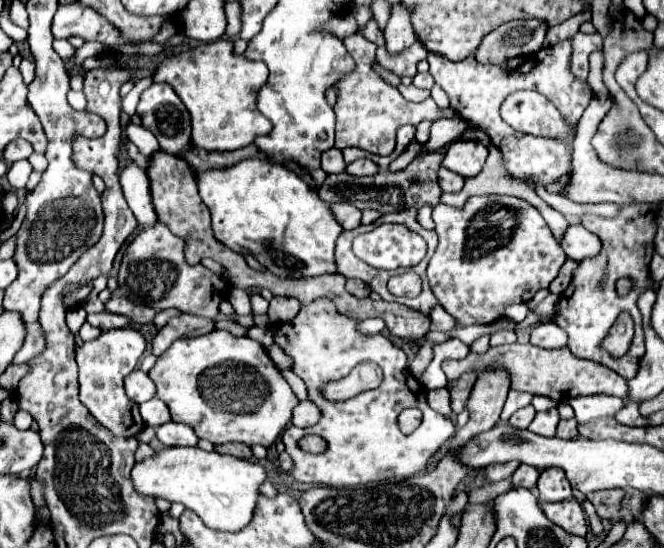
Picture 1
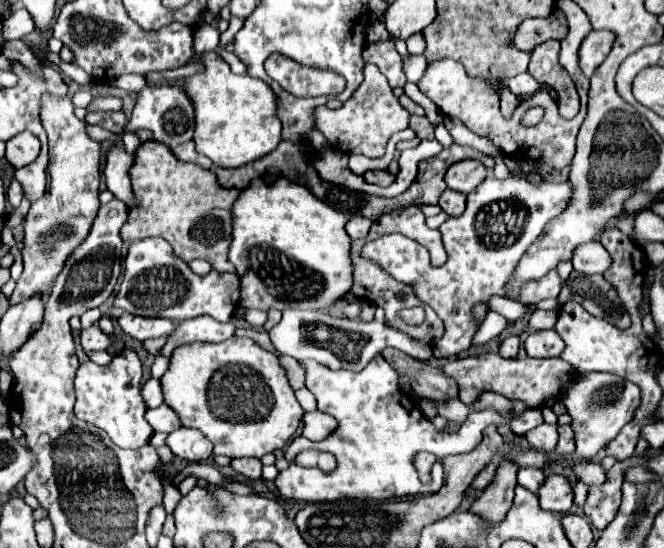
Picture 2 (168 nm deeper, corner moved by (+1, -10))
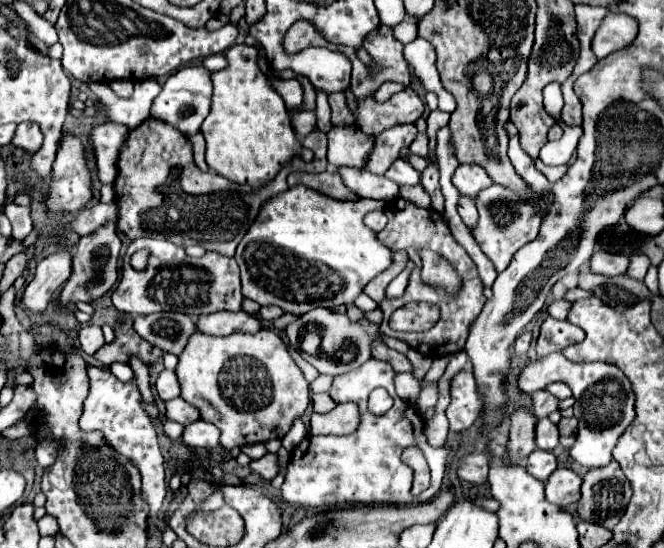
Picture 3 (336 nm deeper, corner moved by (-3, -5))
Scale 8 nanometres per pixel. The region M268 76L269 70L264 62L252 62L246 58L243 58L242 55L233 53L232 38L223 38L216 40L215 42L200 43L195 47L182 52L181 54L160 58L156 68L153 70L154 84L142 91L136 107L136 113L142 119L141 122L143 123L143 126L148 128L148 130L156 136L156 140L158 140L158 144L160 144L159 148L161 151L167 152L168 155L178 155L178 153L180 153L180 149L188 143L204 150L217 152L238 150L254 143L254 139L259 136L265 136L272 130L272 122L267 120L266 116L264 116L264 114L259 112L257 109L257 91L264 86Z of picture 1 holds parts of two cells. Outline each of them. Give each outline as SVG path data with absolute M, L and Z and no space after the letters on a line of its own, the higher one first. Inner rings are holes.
M232 38L215 42L200 43L181 54L162 57L153 70L154 83L172 86L191 116L191 145L210 151L225 152L244 148L259 136L272 130L272 122L257 109L257 91L264 86L269 70L264 62L252 62L242 55L233 53Z
M154 83L143 90L136 107L136 113L142 119L143 126L156 136L161 151L167 152L168 155L178 155L183 146L191 143L190 113L169 84Z

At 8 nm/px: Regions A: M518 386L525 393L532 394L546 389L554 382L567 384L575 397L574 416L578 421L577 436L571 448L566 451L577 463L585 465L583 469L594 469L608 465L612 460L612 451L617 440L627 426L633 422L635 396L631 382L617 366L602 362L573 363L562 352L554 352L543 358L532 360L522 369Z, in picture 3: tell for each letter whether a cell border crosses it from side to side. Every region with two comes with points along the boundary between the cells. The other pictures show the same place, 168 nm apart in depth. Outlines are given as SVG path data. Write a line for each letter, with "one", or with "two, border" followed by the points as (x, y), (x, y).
A: one

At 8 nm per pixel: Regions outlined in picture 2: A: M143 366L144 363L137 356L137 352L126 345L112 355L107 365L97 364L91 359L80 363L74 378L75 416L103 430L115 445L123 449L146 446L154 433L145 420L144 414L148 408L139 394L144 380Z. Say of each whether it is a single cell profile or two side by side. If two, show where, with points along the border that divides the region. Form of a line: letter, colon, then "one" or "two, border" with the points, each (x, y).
A: one

